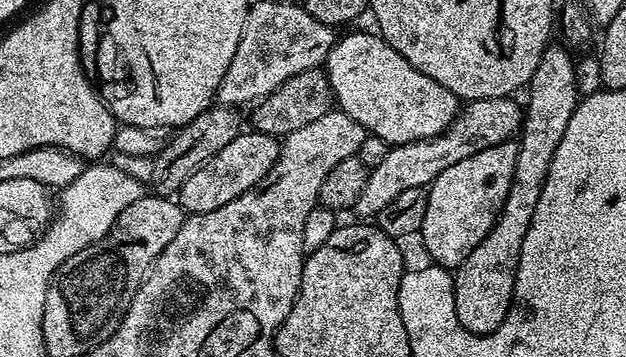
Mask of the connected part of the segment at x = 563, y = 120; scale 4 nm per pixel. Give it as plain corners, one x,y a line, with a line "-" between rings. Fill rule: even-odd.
549,42
526,88
528,104
525,102
522,107
516,143
518,161
500,216
494,221
490,233
474,245
470,257
466,257
466,261
454,271
452,284
458,321
475,335
494,334
508,316
526,229
530,229
530,221
534,221
534,209
538,209
538,197
542,197
542,185
548,176
550,161
554,161
554,149
558,149
558,141
562,141
562,133
566,133
566,125
570,125
570,117
574,117
576,104
582,98
582,90
576,84
576,63
567,51
569,48
563,42
556,42

